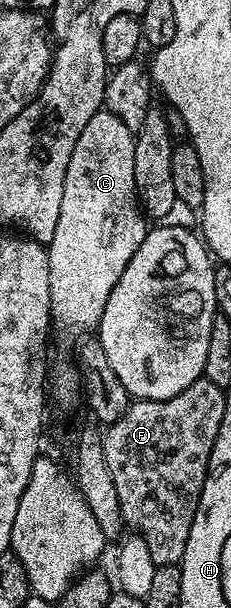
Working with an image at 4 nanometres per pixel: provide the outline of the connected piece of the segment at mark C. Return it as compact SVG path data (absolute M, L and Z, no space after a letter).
M104 110L96 112L83 126L75 150L71 150L71 162L67 162L67 178L63 186L63 203L59 206L59 223L55 225L55 238L47 245L49 254L49 277L51 278L51 306L49 315L65 328L96 329L97 321L103 318L103 306L115 290L115 282L123 278L131 254L139 250L147 231L135 190L135 142L134 132L115 114Z

